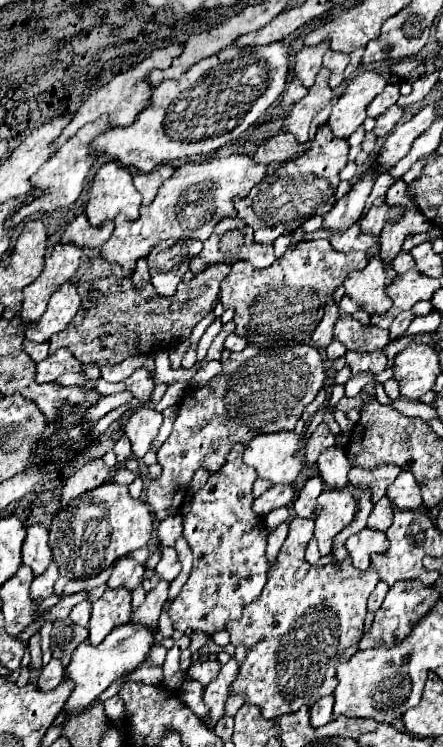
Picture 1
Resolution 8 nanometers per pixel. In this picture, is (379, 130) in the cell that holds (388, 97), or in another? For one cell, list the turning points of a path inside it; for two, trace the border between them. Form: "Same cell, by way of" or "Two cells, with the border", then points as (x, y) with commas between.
Two cells, with the border (375, 118), (378, 117), (378, 115), (385, 113), (392, 105), (396, 104)

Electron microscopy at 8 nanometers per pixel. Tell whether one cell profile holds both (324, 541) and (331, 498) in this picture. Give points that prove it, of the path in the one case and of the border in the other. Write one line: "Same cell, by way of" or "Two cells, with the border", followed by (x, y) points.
Same cell, by way of (329, 520)

